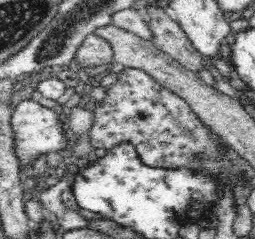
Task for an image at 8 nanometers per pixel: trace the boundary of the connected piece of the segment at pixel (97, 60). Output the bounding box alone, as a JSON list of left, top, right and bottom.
[73,33,114,69]

